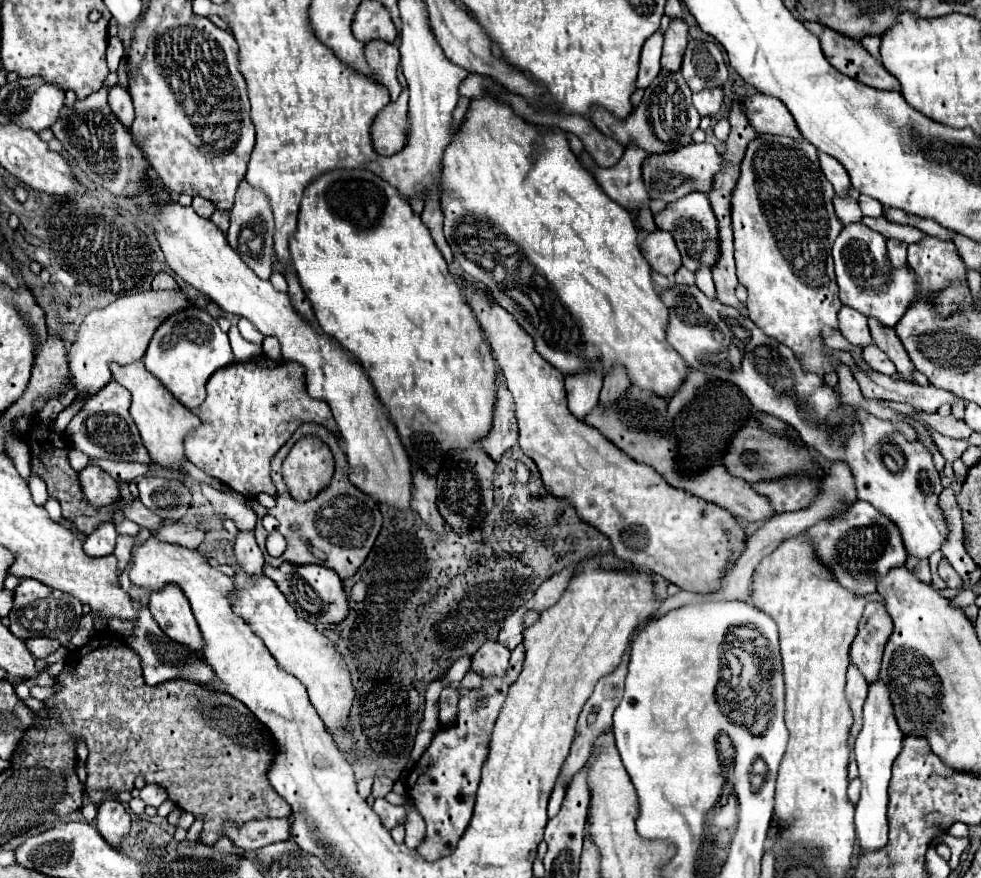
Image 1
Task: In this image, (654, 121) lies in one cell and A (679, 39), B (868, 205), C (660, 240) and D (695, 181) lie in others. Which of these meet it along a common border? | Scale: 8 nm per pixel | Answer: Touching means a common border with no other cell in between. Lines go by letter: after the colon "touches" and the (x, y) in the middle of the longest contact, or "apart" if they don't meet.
A: touches (669, 71)
B: apart
C: apart
D: touches (671, 152)

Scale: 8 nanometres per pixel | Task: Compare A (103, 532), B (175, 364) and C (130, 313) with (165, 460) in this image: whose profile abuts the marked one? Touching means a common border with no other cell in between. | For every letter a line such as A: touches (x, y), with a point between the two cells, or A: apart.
A: apart
B: touches (165, 388)
C: touches (121, 364)

